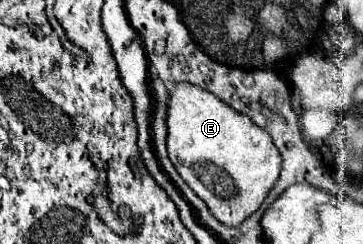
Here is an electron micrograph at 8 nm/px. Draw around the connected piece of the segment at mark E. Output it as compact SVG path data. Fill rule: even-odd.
M177 82L169 90L165 124L169 160L221 224L239 226L263 204L281 170L281 156L265 130L189 82Z

